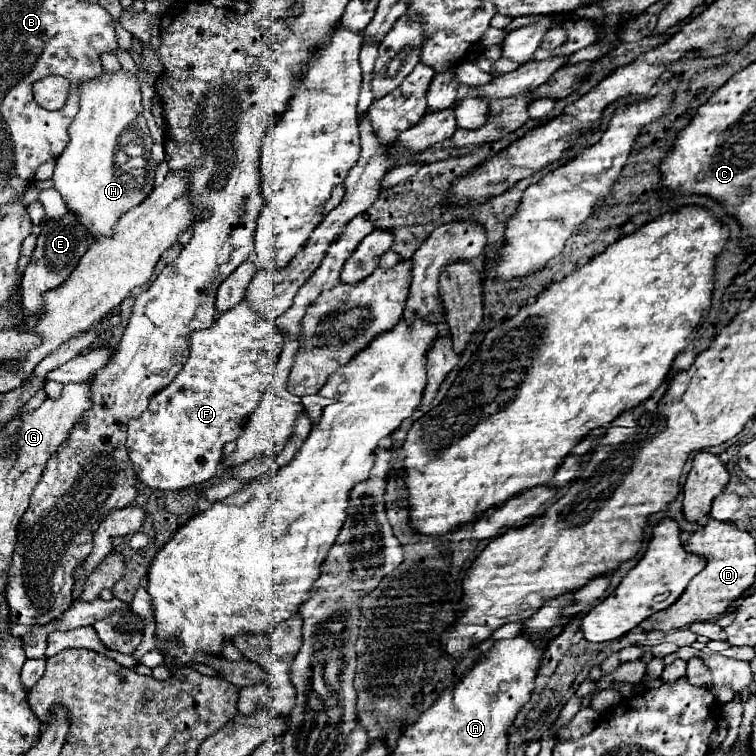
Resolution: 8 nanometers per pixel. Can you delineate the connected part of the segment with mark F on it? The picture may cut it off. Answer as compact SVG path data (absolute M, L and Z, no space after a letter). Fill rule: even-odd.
M243 298L237 306L215 316L213 326L193 330L189 336L189 358L173 382L149 398L147 410L127 424L127 452L137 478L153 490L181 490L201 484L217 474L223 458L223 446L237 440L243 424L259 406L261 396L271 384L271 374L281 354L281 330L259 312L254 312Z

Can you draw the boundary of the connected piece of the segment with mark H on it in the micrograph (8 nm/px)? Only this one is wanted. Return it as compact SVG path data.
M121 68L117 72L103 72L97 78L83 80L79 84L77 94L79 94L79 112L69 126L71 140L63 150L63 154L57 158L53 182L55 190L63 196L67 208L79 216L79 222L85 224L85 228L91 232L93 238L111 236L111 228L115 226L119 216L131 210L135 204L141 204L141 200L149 196L149 192L153 190L153 180L157 170L157 164L151 158L153 138L143 116L141 82L137 74L131 74L129 70Z

